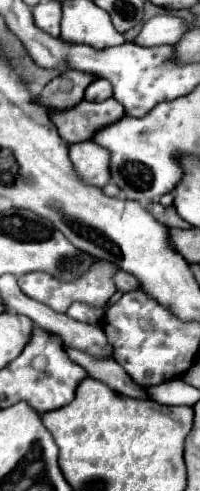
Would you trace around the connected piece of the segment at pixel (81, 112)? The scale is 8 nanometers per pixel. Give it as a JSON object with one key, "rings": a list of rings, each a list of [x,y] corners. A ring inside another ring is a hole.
{"rings":[[[108,98],[104,102],[82,100],[70,110],[52,112],[50,120],[56,124],[64,142],[76,144],[92,140],[102,126],[110,126],[110,122],[116,122],[124,114],[124,106],[116,98]]]}

